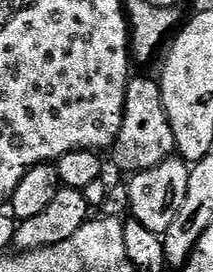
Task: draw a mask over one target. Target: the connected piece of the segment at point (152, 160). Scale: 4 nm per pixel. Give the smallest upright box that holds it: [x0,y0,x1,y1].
[110,75,175,174]

